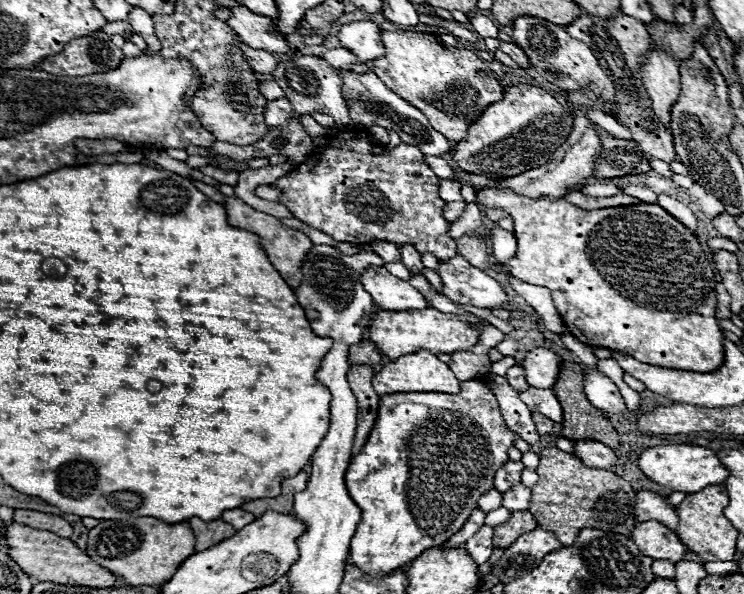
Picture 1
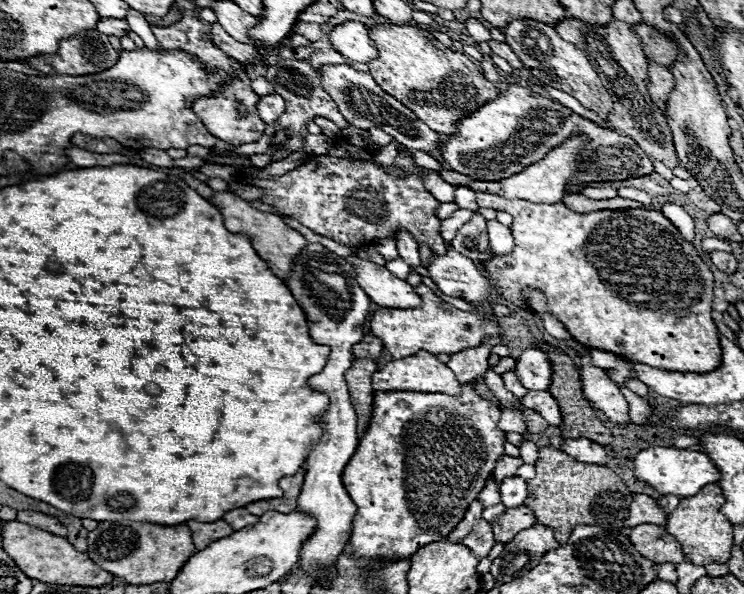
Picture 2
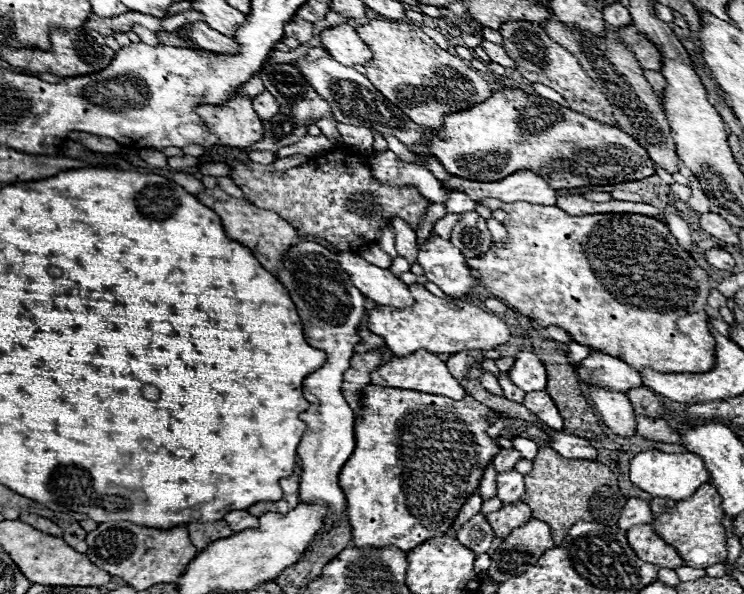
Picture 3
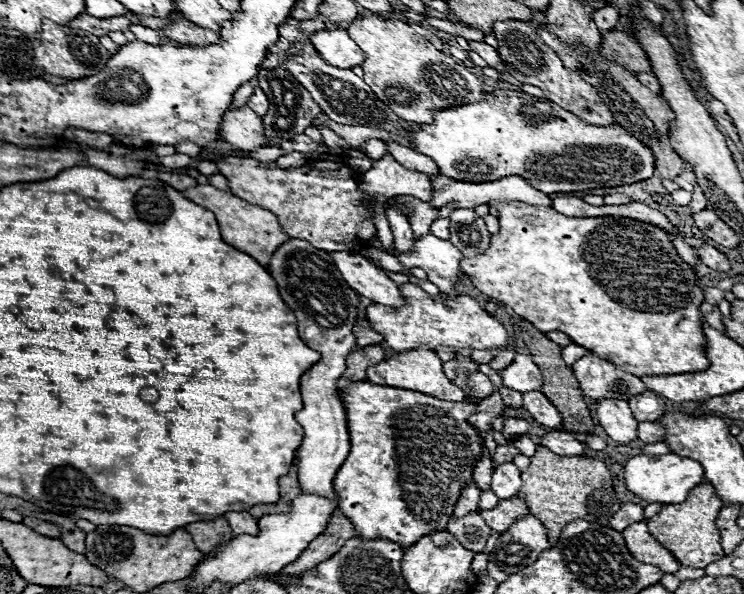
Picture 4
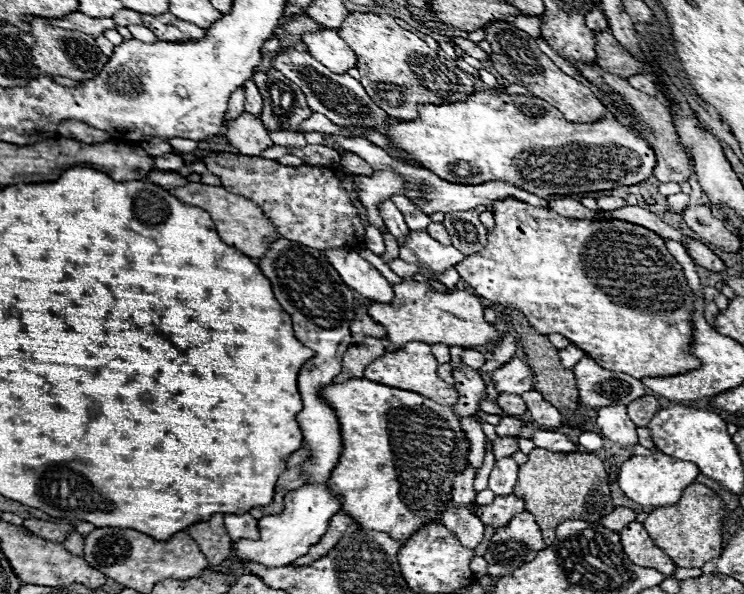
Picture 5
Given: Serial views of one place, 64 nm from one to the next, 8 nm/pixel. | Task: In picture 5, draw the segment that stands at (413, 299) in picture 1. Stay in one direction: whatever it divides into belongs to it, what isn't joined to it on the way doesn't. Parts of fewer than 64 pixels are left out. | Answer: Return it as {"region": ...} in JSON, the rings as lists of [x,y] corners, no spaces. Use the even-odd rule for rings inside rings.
{"region":[[[324,250],[326,258],[330,264],[338,270],[342,280],[360,296],[380,302],[380,304],[390,304],[394,302],[396,294],[392,290],[392,284],[364,258],[360,258],[358,252],[354,250]]]}

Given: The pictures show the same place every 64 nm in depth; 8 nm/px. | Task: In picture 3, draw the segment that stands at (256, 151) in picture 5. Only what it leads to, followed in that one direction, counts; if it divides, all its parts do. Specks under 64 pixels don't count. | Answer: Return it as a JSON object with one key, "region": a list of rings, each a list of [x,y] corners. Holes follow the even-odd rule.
{"region":[[[236,88],[224,104],[196,106],[196,114],[226,146],[246,148],[264,136],[264,126],[252,108],[252,98],[242,94],[242,88]]]}

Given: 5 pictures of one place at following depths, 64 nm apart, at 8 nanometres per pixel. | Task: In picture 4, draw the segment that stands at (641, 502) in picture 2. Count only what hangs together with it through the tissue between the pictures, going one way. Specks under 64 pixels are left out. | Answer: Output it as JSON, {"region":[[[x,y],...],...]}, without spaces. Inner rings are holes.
{"region":[[[626,502],[626,504],[622,504],[620,512],[616,512],[616,518],[610,520],[610,526],[612,526],[614,530],[620,530],[620,532],[622,532],[622,530],[628,528],[630,524],[642,522],[642,520],[646,520],[646,518],[644,518],[644,508],[642,508],[640,504]]]}

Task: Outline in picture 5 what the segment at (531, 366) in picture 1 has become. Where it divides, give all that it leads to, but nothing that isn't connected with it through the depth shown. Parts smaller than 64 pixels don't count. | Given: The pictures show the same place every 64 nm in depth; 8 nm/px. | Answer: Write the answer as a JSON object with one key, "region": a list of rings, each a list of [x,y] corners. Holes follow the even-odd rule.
{"region":[[[512,358],[508,364],[492,372],[498,392],[524,394],[534,388],[534,372],[522,358]]]}

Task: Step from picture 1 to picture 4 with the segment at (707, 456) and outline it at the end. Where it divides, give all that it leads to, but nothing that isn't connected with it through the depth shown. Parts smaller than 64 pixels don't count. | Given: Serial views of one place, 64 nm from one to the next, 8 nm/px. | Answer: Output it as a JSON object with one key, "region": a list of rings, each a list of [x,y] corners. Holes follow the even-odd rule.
{"region":[[[638,454],[638,456],[628,460],[628,464],[624,468],[624,480],[626,480],[628,490],[638,494],[646,502],[676,504],[676,502],[684,502],[688,492],[704,482],[704,472],[702,472],[700,462],[686,458],[686,456],[678,456],[678,454]]]}

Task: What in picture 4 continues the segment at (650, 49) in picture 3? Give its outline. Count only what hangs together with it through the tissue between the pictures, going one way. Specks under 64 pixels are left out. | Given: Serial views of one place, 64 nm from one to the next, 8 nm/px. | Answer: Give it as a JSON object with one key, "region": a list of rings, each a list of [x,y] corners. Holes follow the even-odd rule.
{"region":[[[610,30],[602,38],[602,56],[608,60],[620,60],[632,72],[652,72],[652,64],[648,60],[646,50],[638,42],[634,32],[626,30]]]}

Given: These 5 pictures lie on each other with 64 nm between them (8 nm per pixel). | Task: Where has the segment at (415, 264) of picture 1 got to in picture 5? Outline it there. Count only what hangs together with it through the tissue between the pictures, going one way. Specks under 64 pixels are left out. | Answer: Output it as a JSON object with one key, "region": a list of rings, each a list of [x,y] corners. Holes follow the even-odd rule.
{"region":[[[392,200],[382,202],[382,204],[380,204],[380,212],[382,212],[382,218],[384,218],[384,222],[386,222],[390,234],[398,240],[398,244],[404,244],[404,238],[408,238],[410,228],[406,226],[402,212],[394,206]]]}

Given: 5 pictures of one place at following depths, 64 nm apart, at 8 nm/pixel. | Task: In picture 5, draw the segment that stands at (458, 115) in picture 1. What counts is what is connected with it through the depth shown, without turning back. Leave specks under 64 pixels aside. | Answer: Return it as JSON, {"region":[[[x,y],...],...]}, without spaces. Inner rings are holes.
{"region":[[[352,10],[338,32],[358,56],[356,68],[362,74],[360,82],[370,92],[372,100],[394,118],[416,120],[422,104],[454,104],[476,92],[472,78],[464,74],[454,60],[438,56],[424,40],[398,26],[396,18],[384,12]]]}

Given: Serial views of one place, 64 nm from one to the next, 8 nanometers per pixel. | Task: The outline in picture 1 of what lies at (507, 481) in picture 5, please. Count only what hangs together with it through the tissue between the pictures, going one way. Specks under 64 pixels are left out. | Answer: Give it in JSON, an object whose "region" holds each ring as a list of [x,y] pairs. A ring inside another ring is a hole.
{"region":[[[522,484],[514,486],[512,490],[504,492],[504,502],[502,506],[508,508],[510,512],[520,512],[520,510],[528,510],[530,504],[530,490],[524,488]]]}

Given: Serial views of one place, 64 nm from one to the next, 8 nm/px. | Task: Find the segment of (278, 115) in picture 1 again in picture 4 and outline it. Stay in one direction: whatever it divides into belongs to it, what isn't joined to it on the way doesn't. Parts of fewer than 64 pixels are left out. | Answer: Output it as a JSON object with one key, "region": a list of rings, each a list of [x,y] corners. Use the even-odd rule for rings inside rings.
{"region":[[[256,88],[254,94],[252,94],[252,98],[248,100],[248,106],[250,106],[258,116],[266,116],[266,112],[270,110],[270,100],[268,100],[268,96],[266,96],[260,88]]]}

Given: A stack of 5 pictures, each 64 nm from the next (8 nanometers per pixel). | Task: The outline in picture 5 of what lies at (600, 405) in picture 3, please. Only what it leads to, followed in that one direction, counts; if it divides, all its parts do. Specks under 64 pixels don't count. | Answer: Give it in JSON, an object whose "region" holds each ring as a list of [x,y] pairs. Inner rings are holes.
{"region":[[[624,404],[600,408],[598,410],[598,428],[602,430],[604,438],[608,438],[616,444],[622,444],[622,446],[638,444],[636,424],[628,418],[628,410]]]}

